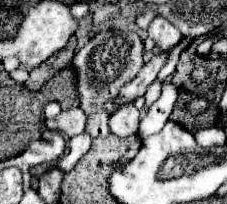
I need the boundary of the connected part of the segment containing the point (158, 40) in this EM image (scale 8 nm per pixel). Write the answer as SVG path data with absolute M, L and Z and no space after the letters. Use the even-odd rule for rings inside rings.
M156 17L156 19L150 23L150 27L148 27L148 37L150 37L162 51L166 51L166 49L172 49L174 45L180 43L182 33L180 33L172 23L168 23L164 17Z

